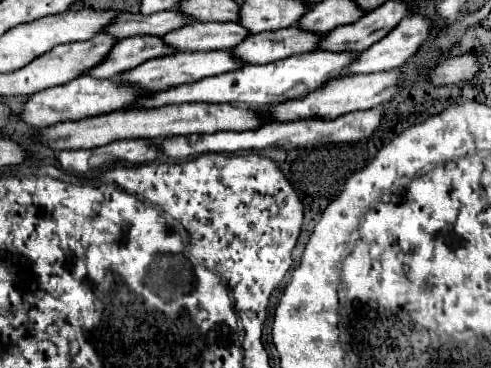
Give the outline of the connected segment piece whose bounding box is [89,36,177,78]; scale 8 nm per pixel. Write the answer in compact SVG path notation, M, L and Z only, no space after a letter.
M137 36L119 40L109 56L95 66L89 74L95 78L117 78L125 70L137 68L141 62L151 58L161 58L165 54L175 54L173 46L165 44L159 36Z

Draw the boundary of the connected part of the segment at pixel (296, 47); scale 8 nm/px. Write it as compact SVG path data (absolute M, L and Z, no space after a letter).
M289 26L273 32L249 34L237 48L233 48L233 54L247 64L277 62L293 54L317 50L323 38L323 34L309 34L309 30Z

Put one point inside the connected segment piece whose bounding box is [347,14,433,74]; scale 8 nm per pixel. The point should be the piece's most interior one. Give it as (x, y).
(401, 43)

